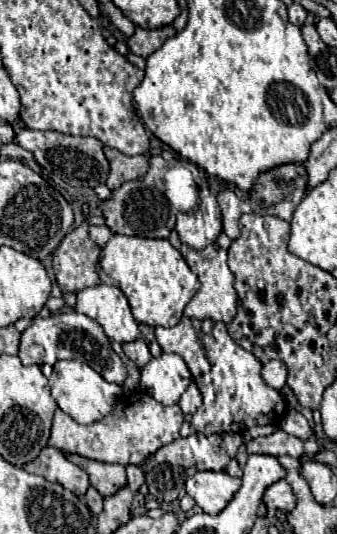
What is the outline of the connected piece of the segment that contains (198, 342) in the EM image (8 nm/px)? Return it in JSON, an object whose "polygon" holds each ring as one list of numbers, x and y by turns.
{"polygon":[[182,316,180,322,172,328,156,326,156,340,162,352,172,352,184,358,194,378,210,372,210,364,204,352,204,344,200,334,192,328,190,318]]}

